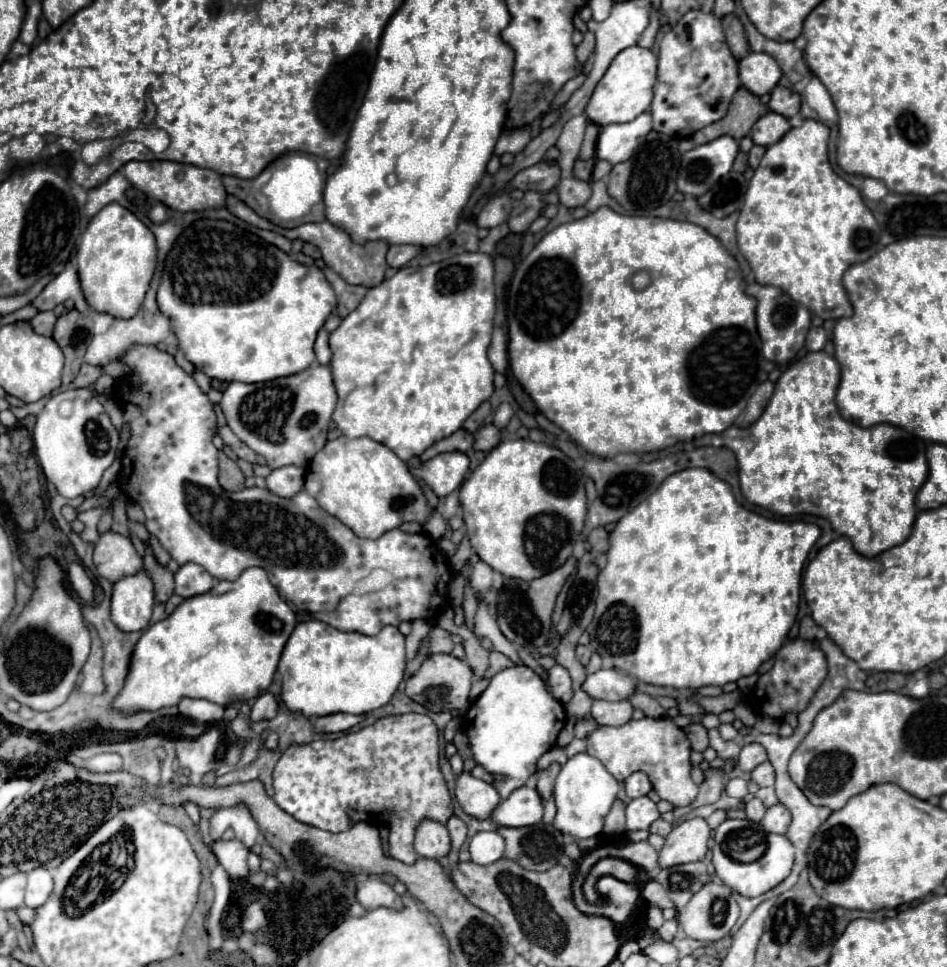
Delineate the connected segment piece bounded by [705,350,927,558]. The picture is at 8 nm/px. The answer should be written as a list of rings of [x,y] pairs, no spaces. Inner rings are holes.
[[[823,350],[809,352],[781,374],[773,398],[755,424],[749,428],[731,426],[723,434],[709,434],[705,436],[705,444],[727,446],[735,452],[741,492],[747,502],[783,516],[823,516],[837,534],[847,536],[853,542],[859,554],[873,558],[891,546],[899,546],[899,542],[905,542],[911,536],[917,518],[915,494],[927,480],[927,444],[911,432],[891,424],[861,428],[843,420],[835,406],[837,388],[839,364],[835,358]]]

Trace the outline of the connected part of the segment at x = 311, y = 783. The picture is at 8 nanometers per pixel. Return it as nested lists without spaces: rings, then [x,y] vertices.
[[[427,714],[387,716],[337,740],[291,744],[273,768],[273,788],[273,800],[287,814],[333,834],[349,830],[355,822],[390,824],[389,853],[405,864],[419,858],[413,850],[415,826],[423,818],[445,824],[453,814],[451,794],[439,770],[437,728]]]

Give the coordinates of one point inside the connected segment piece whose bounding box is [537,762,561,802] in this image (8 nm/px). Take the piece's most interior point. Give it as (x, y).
(546, 778)

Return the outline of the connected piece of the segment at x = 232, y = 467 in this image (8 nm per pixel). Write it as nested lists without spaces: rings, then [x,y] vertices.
[[[219,452],[219,484],[225,490],[241,490],[245,488],[245,476],[239,470],[237,462]]]

